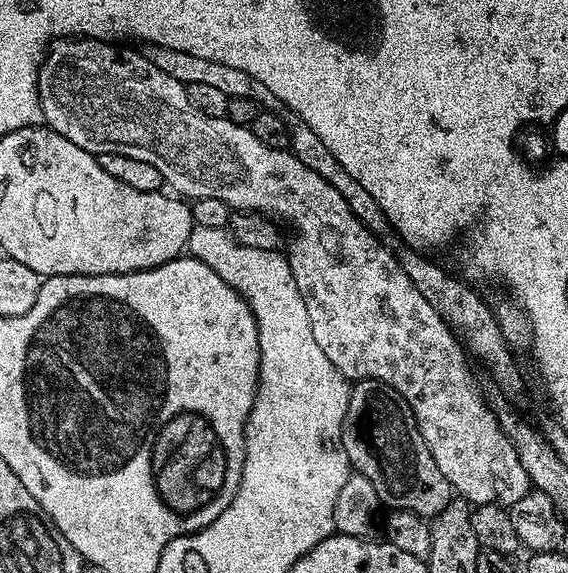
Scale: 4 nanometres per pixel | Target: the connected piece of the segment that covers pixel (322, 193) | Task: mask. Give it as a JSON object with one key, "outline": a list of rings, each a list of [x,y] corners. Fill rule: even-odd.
{"outline":[[[71,42],[57,46],[53,57],[50,57],[43,70],[42,99],[47,114],[45,125],[49,129],[55,130],[60,136],[72,140],[72,144],[84,148],[90,154],[95,156],[119,154],[120,156],[132,156],[132,160],[144,160],[147,164],[153,164],[157,168],[163,183],[167,187],[171,186],[171,188],[169,187],[171,191],[177,192],[187,199],[215,198],[216,200],[224,200],[224,204],[234,212],[255,210],[257,214],[265,214],[267,218],[281,220],[283,223],[286,221],[294,229],[294,239],[290,242],[290,254],[288,253],[288,261],[292,268],[292,280],[296,280],[296,288],[304,300],[304,308],[308,308],[312,336],[316,336],[316,344],[319,350],[324,352],[324,356],[328,360],[332,360],[332,364],[348,380],[374,378],[378,382],[396,388],[396,392],[400,392],[400,396],[404,396],[404,400],[408,400],[408,404],[416,416],[420,436],[424,436],[424,444],[428,444],[428,452],[432,452],[432,460],[436,460],[436,468],[440,468],[440,472],[444,472],[451,491],[455,495],[465,498],[474,506],[497,504],[508,508],[516,500],[520,500],[525,494],[530,493],[532,485],[528,472],[524,470],[524,464],[520,462],[516,448],[510,443],[506,433],[498,426],[498,415],[495,407],[492,408],[486,403],[486,398],[482,395],[482,390],[478,387],[478,382],[474,379],[469,364],[466,363],[467,351],[464,349],[463,343],[456,337],[455,331],[436,312],[436,308],[432,308],[432,304],[428,304],[428,300],[424,300],[420,288],[416,288],[416,284],[412,284],[412,280],[408,280],[404,268],[398,263],[397,253],[393,249],[389,250],[382,243],[381,237],[371,234],[368,227],[350,211],[350,205],[346,203],[344,196],[340,196],[340,192],[336,192],[336,188],[332,188],[332,184],[328,184],[328,180],[316,176],[316,172],[312,172],[312,168],[300,164],[300,160],[290,150],[277,150],[260,144],[260,140],[256,140],[256,136],[250,131],[249,125],[237,126],[227,117],[213,118],[212,116],[204,116],[204,112],[196,112],[196,108],[192,108],[192,104],[188,100],[188,92],[182,82],[172,80],[172,76],[160,72],[160,68],[156,68],[156,64],[152,64],[147,59],[139,61],[133,56],[117,54],[113,50],[94,46],[94,43]]]}

